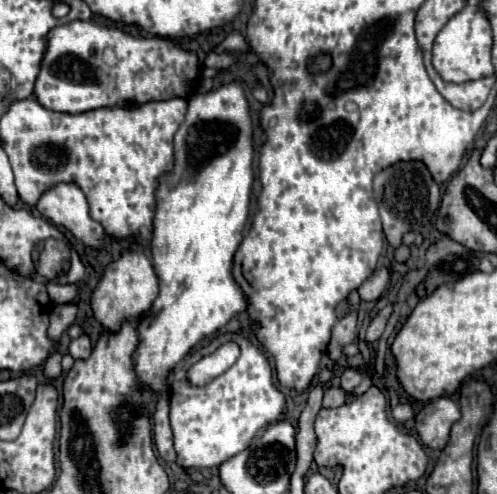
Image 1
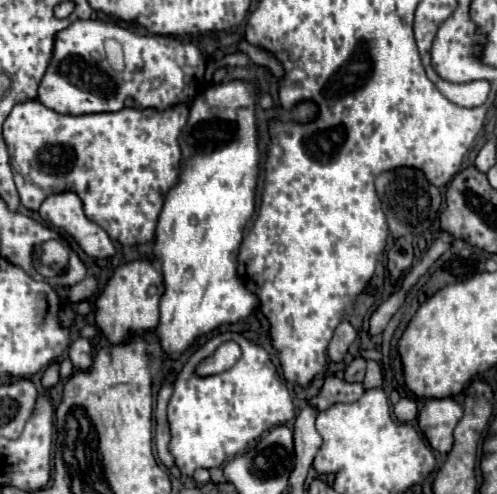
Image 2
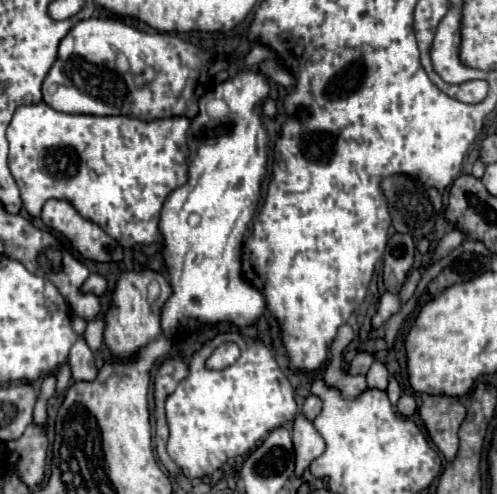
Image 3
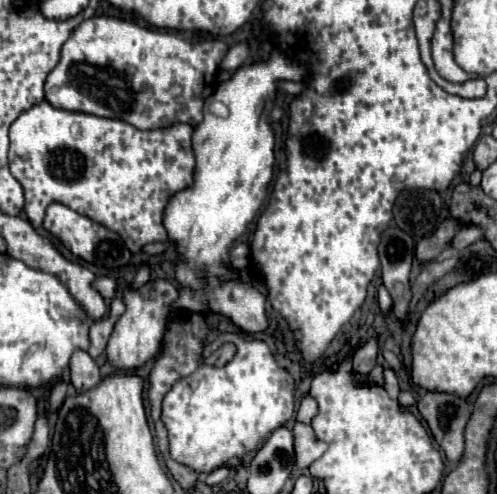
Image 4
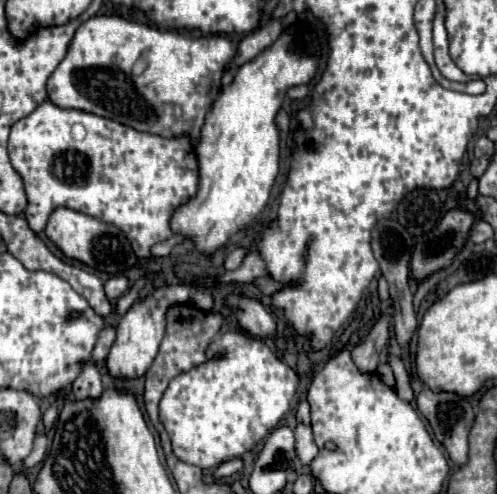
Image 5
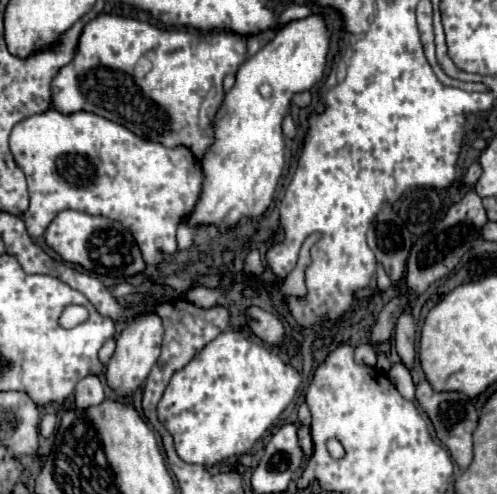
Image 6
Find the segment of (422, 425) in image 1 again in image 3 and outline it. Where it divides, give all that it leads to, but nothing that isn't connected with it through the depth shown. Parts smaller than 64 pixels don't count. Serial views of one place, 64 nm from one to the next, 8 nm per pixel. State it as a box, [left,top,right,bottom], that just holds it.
[418,396,466,460]

